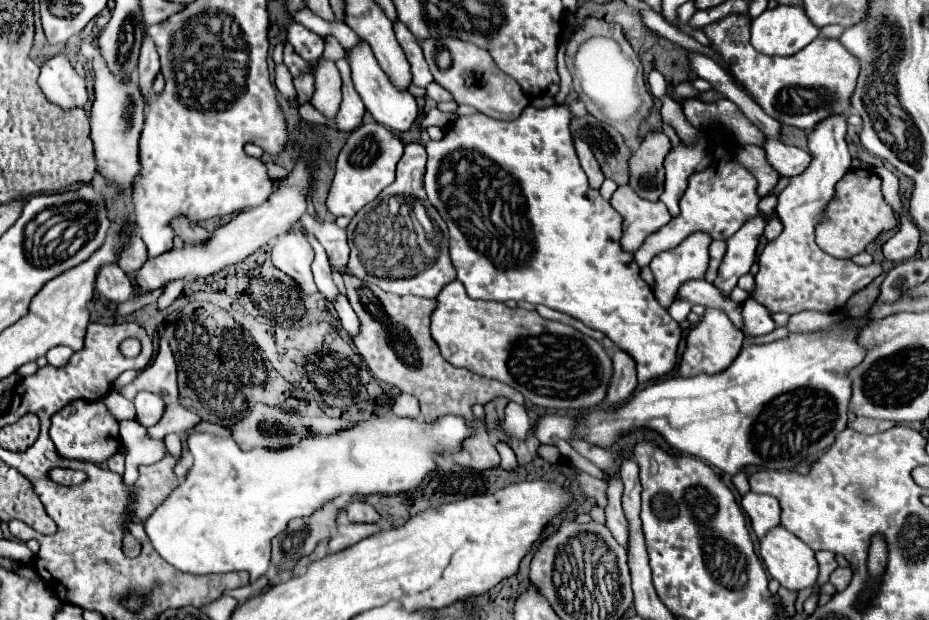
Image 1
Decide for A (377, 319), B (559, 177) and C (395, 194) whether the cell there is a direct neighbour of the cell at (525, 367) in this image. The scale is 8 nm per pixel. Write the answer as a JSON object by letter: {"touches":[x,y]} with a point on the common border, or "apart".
{"A":{"touches":[466,367]},"B":{"touches":[476,298]},"C":{"touches":[443,287]}}

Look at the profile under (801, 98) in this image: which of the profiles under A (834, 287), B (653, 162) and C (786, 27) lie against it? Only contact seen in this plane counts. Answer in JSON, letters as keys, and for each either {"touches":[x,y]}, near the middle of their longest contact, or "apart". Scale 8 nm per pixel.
{"A":{"touches":[826,117]},"B":"apart","C":{"touches":[774,55]}}

